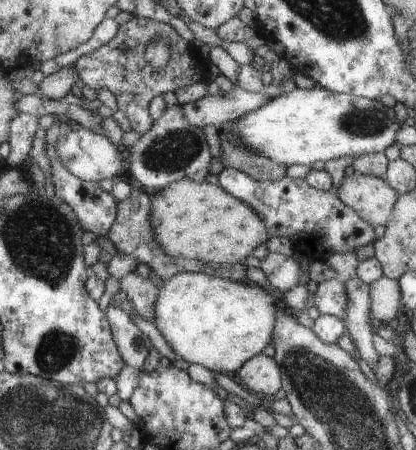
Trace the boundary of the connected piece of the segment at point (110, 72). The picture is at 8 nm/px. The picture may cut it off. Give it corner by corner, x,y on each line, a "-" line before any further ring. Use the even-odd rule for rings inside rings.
136,16
122,24
109,42
75,60
74,66
84,85
87,84
96,92
100,88
105,88
116,96
118,110
129,115
132,130
141,135
153,124
149,115
149,103
155,96
163,96
165,92
176,93
180,88
197,82
206,82
208,69
207,60
195,52
191,42
183,39
171,23
-
157,35
163,37
170,46
169,60
158,71
144,59
142,53
146,44

